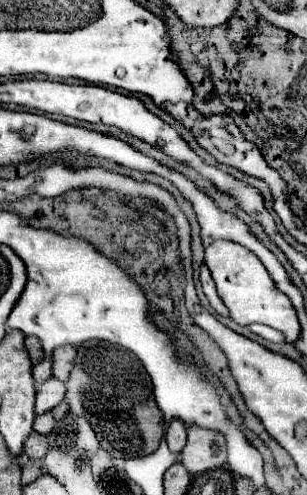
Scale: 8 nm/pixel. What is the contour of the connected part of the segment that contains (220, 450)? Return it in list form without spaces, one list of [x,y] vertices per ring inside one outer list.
[[[200,427],[188,429],[188,443],[182,449],[180,461],[190,475],[198,475],[226,463],[226,443],[220,433],[212,433]]]

